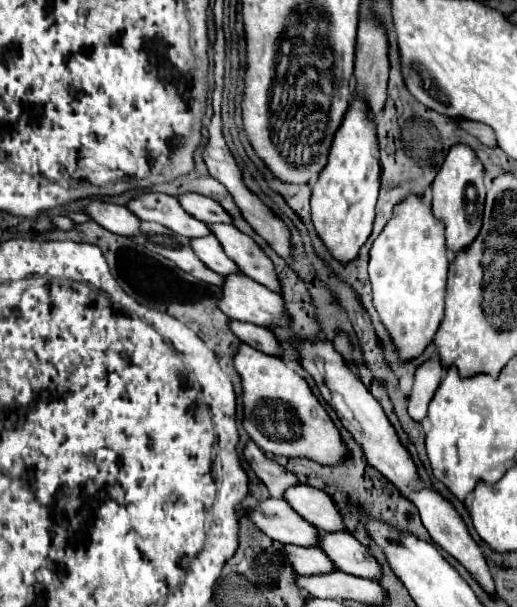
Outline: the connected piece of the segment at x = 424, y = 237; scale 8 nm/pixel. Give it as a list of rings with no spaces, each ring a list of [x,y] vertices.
[[[429,189],[423,195],[409,193],[393,207],[393,217],[373,241],[369,253],[373,303],[405,361],[417,357],[437,333],[443,319],[447,267],[445,229],[431,211]]]

